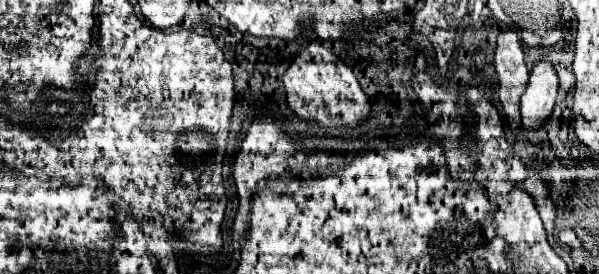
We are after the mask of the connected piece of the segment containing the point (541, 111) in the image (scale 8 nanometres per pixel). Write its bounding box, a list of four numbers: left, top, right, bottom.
[520,61,558,131]

